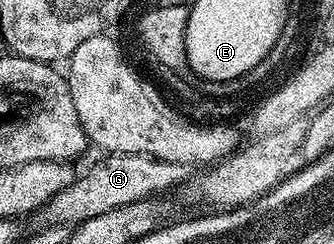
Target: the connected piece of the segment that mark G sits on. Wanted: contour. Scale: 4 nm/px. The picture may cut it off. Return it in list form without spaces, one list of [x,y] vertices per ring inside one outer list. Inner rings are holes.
[[[105,153],[101,160],[90,171],[76,176],[67,189],[55,193],[43,208],[45,223],[50,227],[69,227],[87,221],[91,217],[99,217],[103,213],[111,213],[111,209],[119,209],[123,205],[131,205],[135,201],[152,199],[160,196],[160,191],[167,191],[179,183],[184,184],[190,178],[191,169],[187,165],[179,165],[171,161],[159,161],[155,157],[136,155],[135,153]]]

